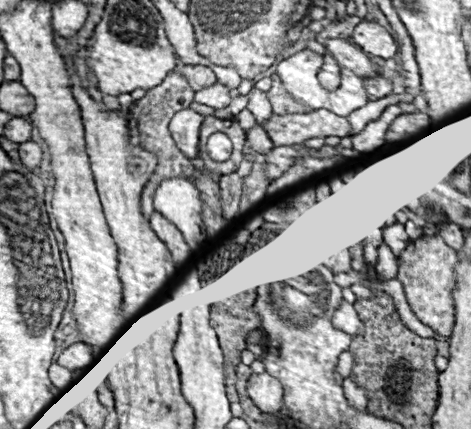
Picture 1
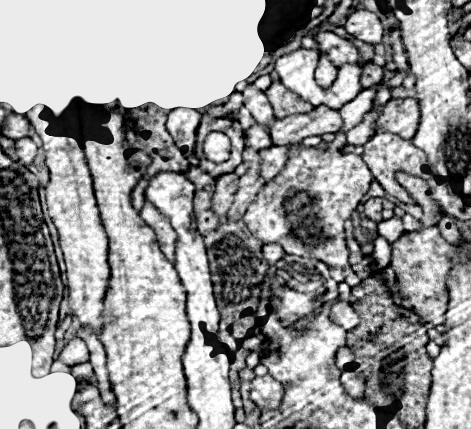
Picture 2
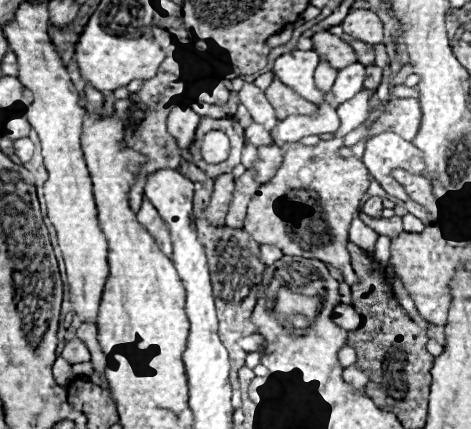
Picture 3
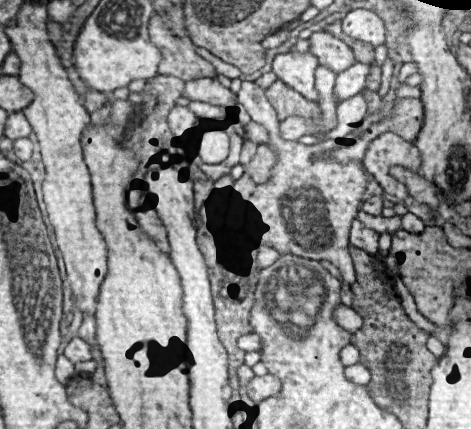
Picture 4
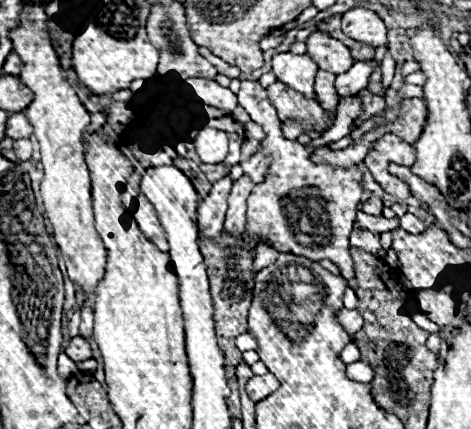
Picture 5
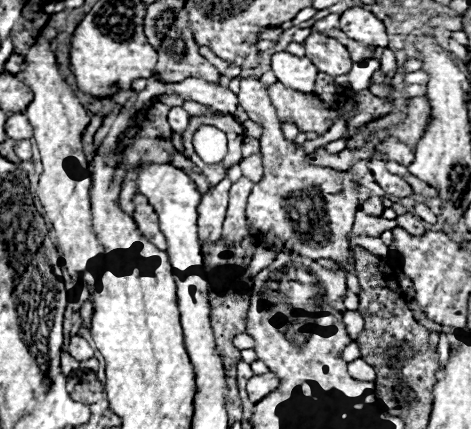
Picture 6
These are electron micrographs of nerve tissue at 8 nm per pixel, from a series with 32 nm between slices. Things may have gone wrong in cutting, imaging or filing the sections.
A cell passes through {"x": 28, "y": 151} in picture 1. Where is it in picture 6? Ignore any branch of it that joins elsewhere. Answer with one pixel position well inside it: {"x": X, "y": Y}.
{"x": 23, "y": 148}

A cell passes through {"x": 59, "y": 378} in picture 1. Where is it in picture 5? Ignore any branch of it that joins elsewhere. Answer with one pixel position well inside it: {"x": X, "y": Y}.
{"x": 66, "y": 366}

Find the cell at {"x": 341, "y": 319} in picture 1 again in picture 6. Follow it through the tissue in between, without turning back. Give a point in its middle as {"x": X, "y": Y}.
{"x": 354, "y": 322}

